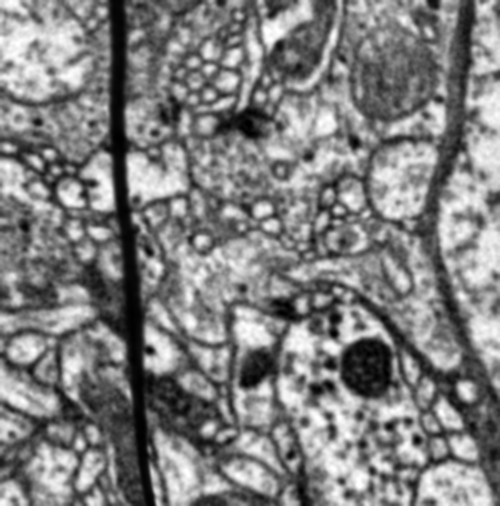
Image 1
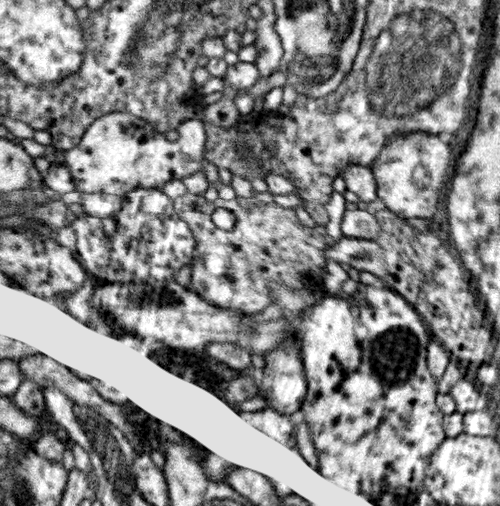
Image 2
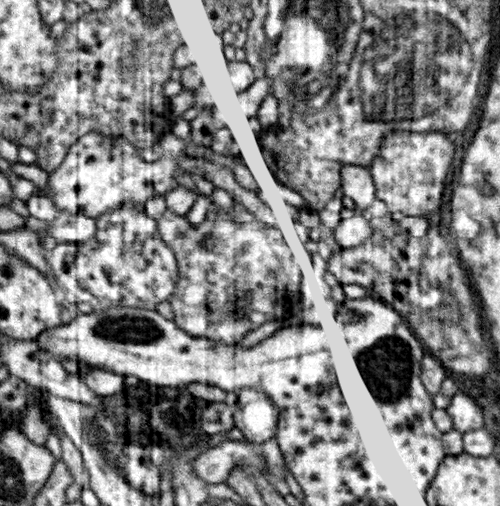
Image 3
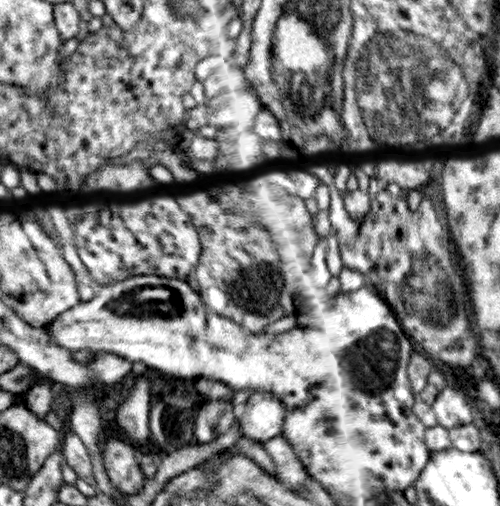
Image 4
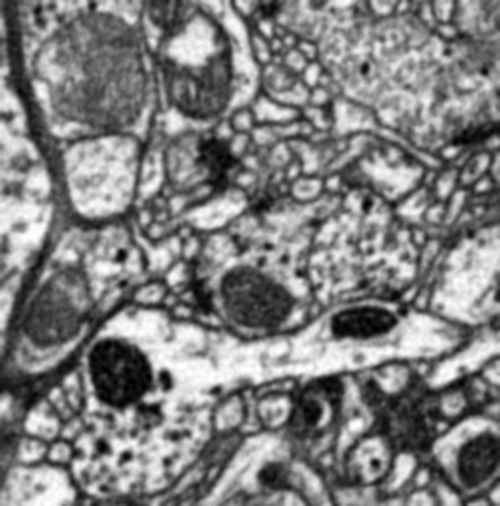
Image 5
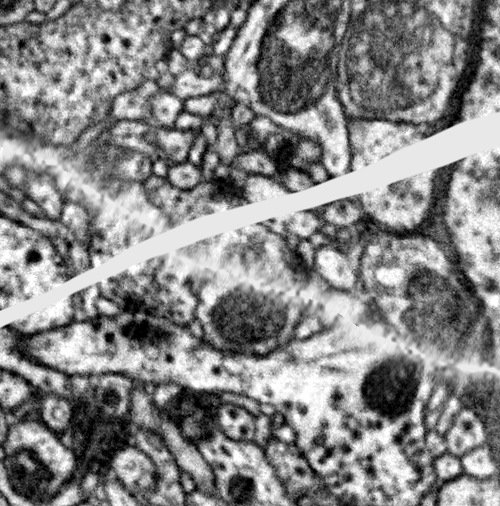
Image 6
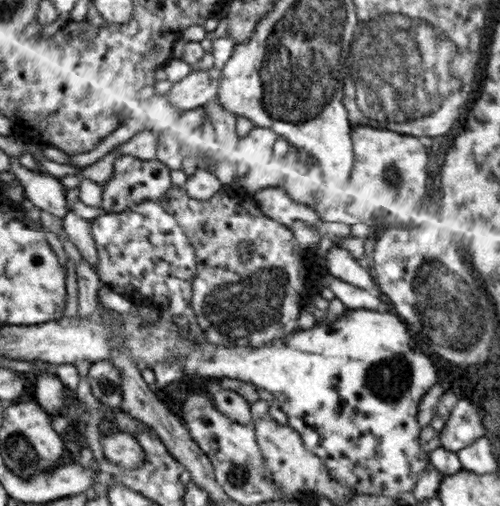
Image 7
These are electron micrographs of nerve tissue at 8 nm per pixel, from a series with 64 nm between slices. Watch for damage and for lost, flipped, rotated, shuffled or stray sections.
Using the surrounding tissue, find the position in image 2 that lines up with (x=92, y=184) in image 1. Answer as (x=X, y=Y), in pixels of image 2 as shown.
(x=78, y=168)

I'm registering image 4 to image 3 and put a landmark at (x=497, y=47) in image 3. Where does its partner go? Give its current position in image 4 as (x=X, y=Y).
(x=486, y=79)

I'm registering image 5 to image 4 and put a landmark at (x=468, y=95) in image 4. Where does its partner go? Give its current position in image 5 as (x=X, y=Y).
(x=38, y=73)

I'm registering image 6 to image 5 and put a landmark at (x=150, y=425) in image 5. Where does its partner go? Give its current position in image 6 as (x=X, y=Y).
(x=360, y=441)

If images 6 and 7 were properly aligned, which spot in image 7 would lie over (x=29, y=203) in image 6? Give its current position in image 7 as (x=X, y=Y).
(x=30, y=207)

